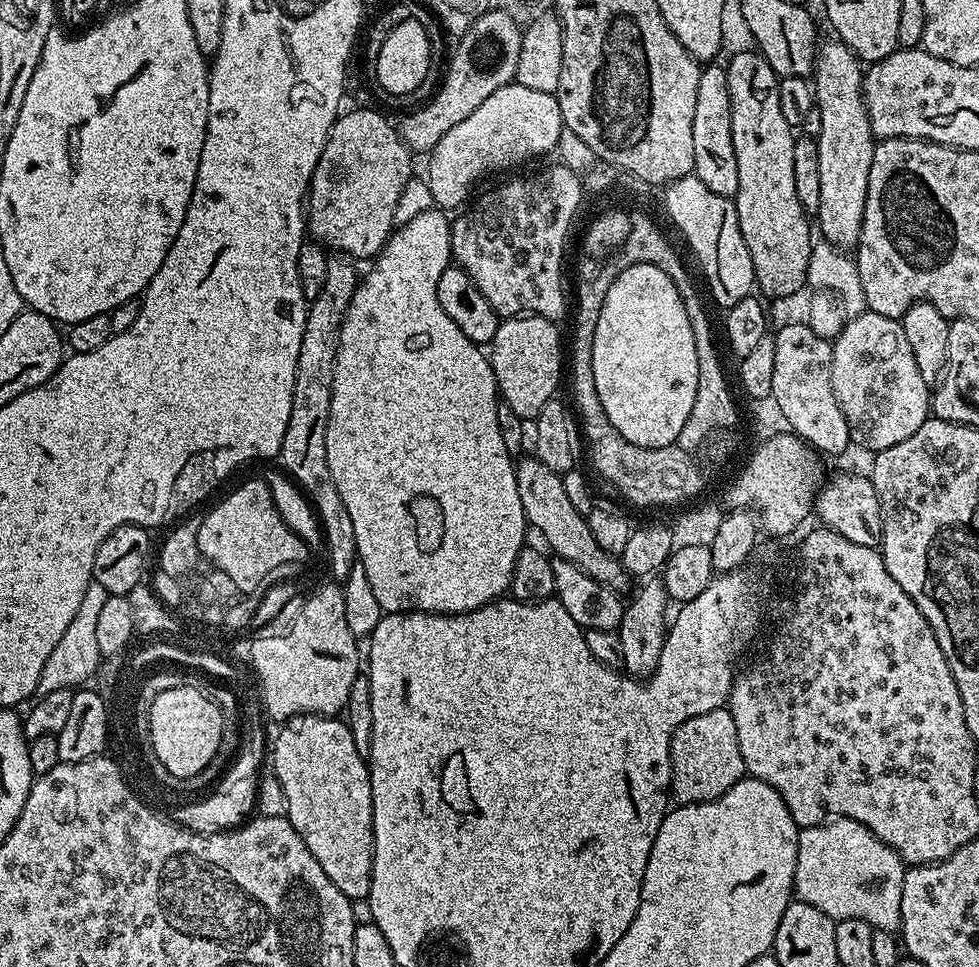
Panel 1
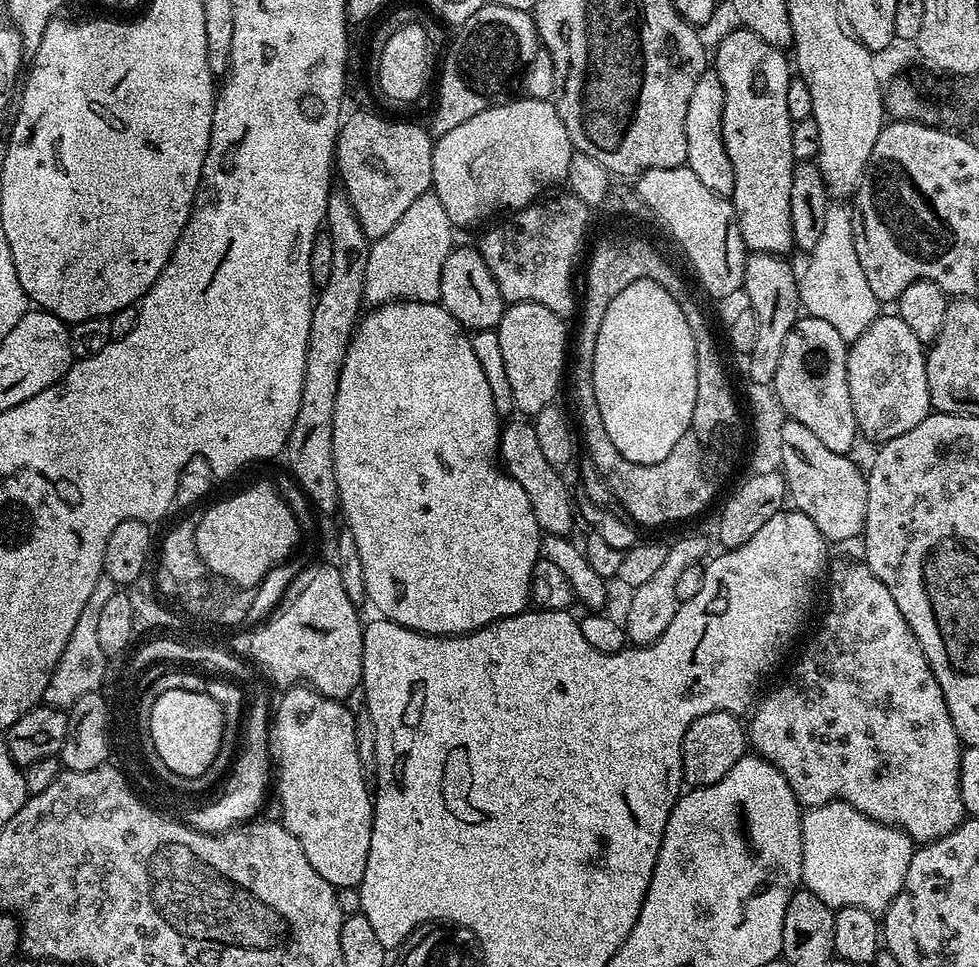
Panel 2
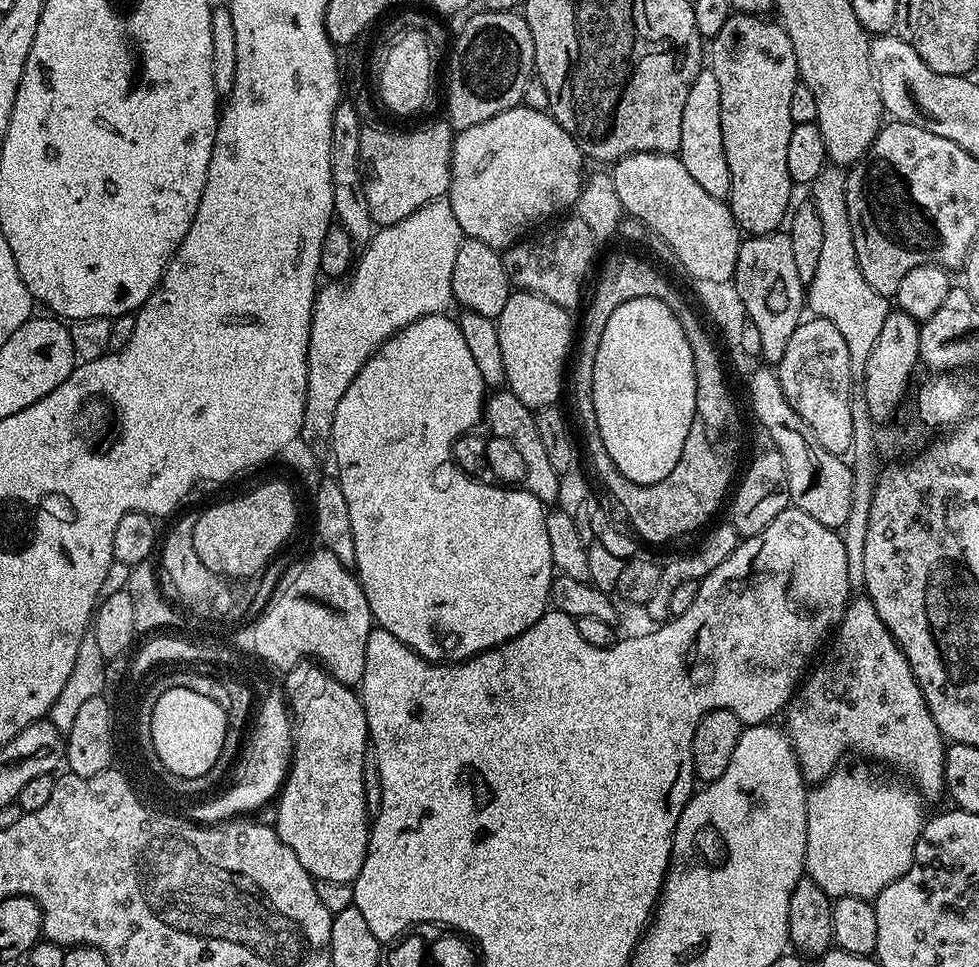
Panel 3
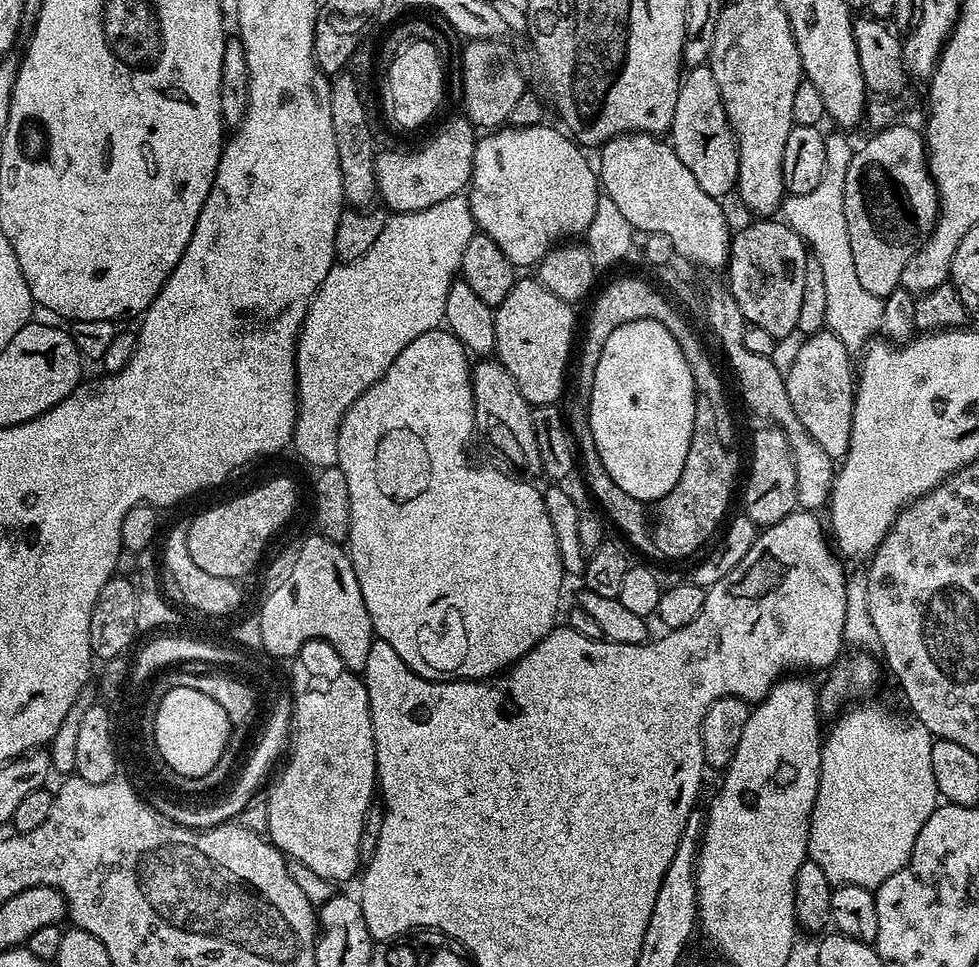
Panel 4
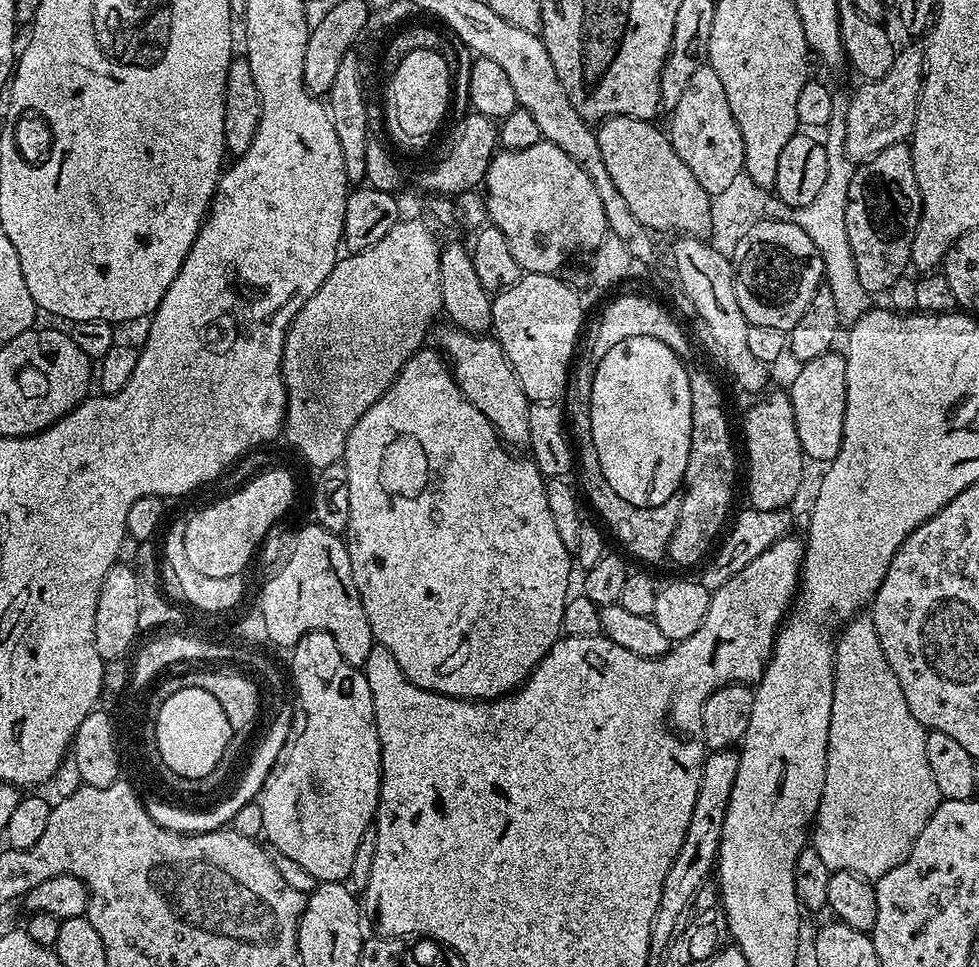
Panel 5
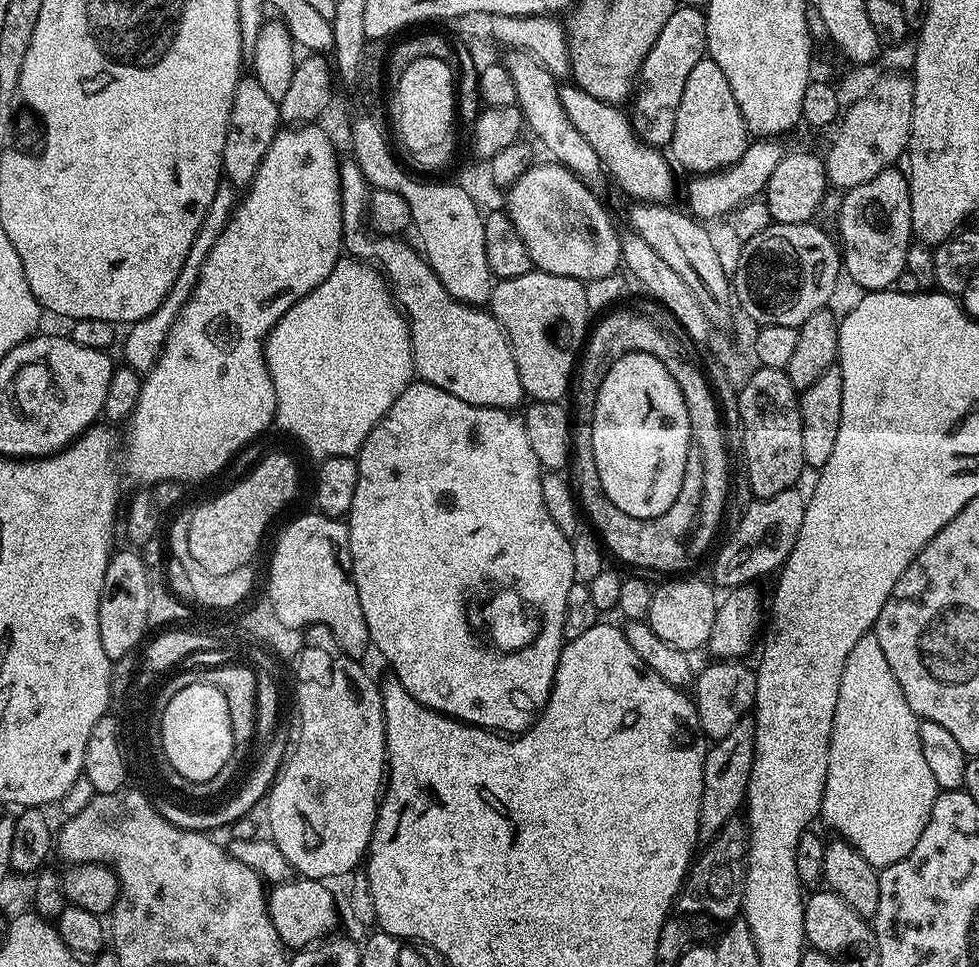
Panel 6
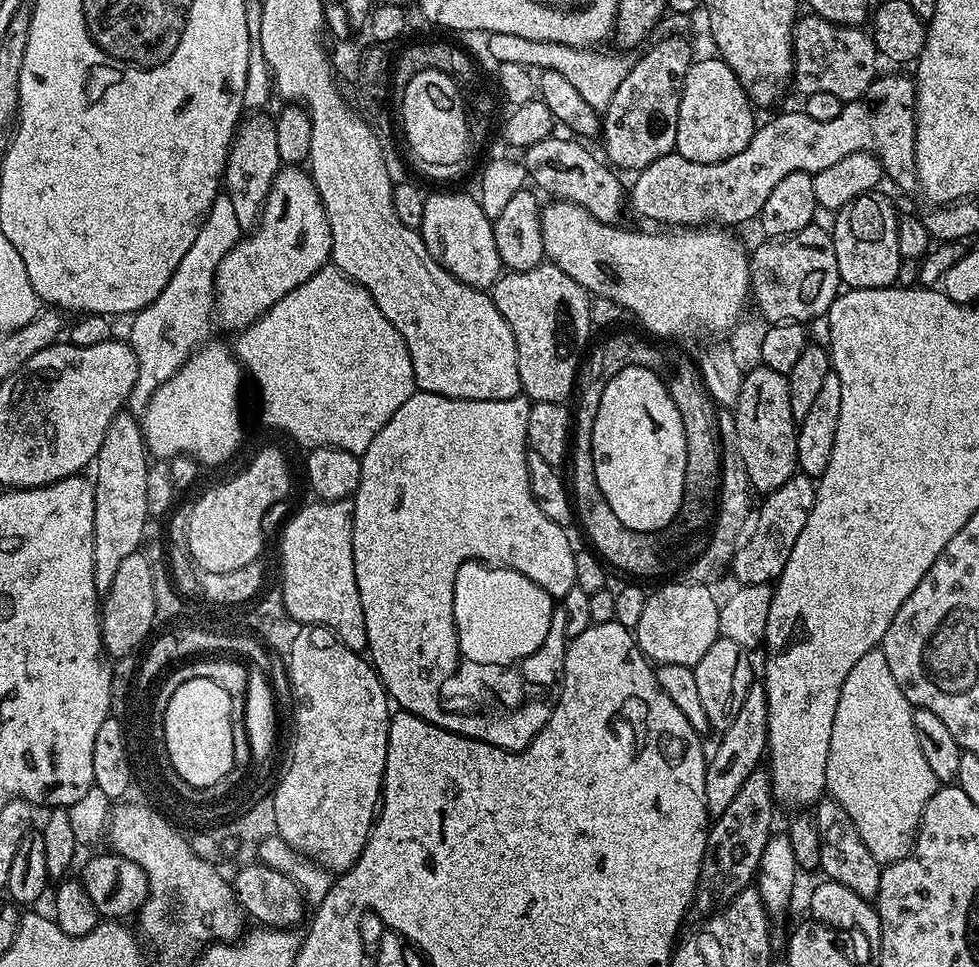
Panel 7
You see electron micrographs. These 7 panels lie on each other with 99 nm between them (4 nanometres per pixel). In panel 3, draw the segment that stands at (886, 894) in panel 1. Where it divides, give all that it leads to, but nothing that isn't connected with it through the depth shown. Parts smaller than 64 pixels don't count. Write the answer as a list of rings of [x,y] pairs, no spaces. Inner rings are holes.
[[[856,762],[860,764],[852,764],[835,768],[828,777],[821,783],[815,785],[808,793],[808,809],[806,810],[806,854],[804,855],[804,867],[806,869],[807,879],[818,882],[818,886],[822,886],[822,890],[826,890],[826,894],[830,898],[838,896],[853,896],[854,898],[862,898],[863,900],[872,900],[882,890],[886,890],[886,886],[890,886],[890,882],[894,882],[898,878],[902,878],[902,874],[906,874],[906,870],[910,870],[910,866],[914,862],[914,846],[920,837],[920,829],[924,826],[926,813],[920,809],[922,800],[919,795],[911,787],[902,784],[894,784],[888,780],[882,780],[878,776],[872,776],[873,768],[869,763]]]

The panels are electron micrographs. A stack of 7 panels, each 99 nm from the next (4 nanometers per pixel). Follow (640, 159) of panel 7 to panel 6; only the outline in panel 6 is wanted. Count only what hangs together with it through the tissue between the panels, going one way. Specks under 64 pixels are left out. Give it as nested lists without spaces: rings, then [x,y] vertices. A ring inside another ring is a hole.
[[[676,7],[670,18],[666,18],[662,34],[658,34],[654,46],[646,54],[630,97],[632,129],[639,140],[659,149],[671,145],[674,122],[678,122],[678,106],[682,106],[682,90],[686,90],[694,66],[705,59],[707,50],[704,12],[699,8]]]

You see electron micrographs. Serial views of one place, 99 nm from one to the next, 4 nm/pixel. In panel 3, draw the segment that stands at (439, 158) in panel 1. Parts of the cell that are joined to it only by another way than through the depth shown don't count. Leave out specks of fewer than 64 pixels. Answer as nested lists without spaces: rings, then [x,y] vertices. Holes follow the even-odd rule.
[[[517,106],[494,114],[494,118],[486,118],[486,122],[478,122],[478,126],[462,128],[455,133],[452,177],[446,199],[467,239],[486,242],[486,246],[497,250],[507,250],[525,239],[535,224],[551,216],[559,217],[575,205],[586,179],[584,164],[584,153],[551,114]]]

